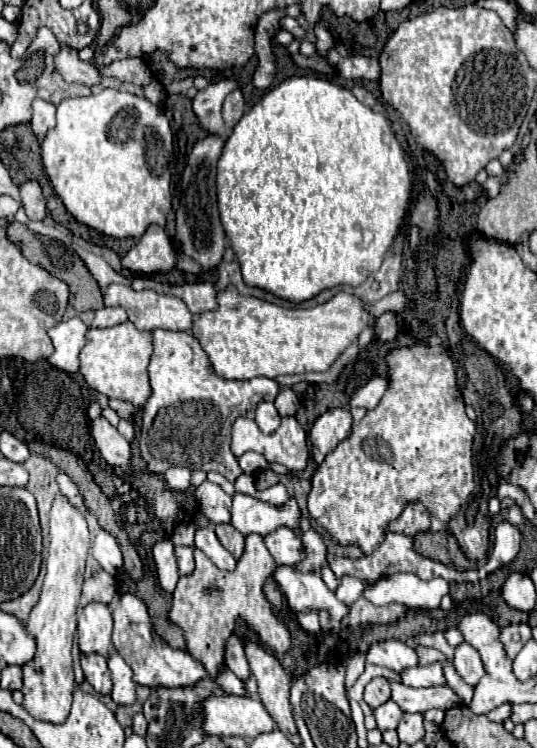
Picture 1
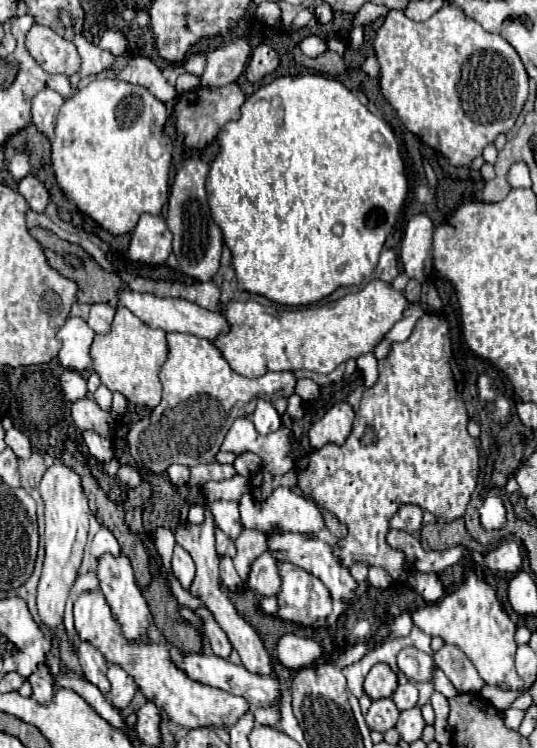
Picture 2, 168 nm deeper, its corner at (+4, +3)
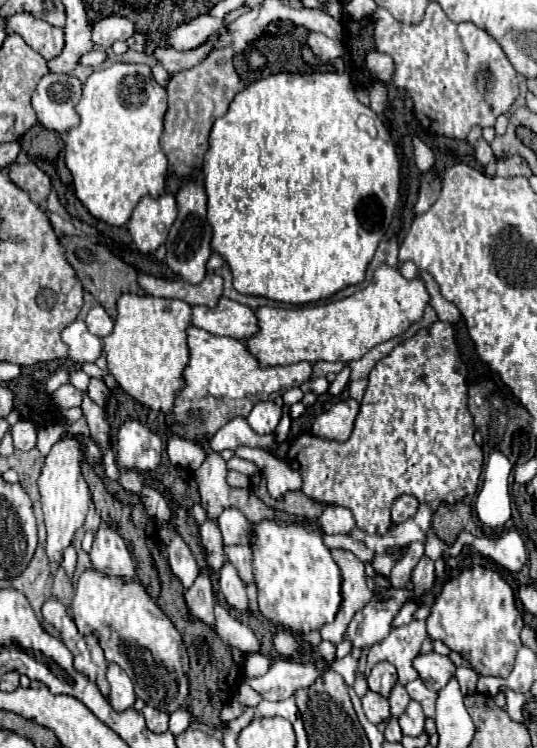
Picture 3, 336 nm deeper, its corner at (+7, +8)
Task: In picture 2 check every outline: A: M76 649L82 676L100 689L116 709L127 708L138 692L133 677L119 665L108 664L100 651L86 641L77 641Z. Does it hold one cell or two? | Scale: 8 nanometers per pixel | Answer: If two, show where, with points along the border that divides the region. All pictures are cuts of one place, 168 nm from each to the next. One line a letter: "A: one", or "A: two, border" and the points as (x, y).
A: two, border (108, 664), (106, 679), (110, 686), (107, 696)

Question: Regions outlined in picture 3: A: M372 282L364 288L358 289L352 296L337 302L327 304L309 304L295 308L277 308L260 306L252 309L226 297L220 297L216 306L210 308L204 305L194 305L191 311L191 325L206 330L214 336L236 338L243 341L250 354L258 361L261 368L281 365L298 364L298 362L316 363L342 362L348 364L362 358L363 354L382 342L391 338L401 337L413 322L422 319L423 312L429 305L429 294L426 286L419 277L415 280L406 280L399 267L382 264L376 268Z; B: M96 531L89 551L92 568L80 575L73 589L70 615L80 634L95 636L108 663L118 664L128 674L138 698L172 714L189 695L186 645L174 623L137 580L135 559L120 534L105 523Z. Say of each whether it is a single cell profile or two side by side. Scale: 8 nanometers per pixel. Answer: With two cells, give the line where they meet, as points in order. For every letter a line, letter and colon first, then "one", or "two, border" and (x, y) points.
A: two, border (254, 309), (257, 329), (243, 341)
B: two, border (92, 567), (106, 576), (116, 576), (123, 583), (129, 583), (134, 578), (136, 579)

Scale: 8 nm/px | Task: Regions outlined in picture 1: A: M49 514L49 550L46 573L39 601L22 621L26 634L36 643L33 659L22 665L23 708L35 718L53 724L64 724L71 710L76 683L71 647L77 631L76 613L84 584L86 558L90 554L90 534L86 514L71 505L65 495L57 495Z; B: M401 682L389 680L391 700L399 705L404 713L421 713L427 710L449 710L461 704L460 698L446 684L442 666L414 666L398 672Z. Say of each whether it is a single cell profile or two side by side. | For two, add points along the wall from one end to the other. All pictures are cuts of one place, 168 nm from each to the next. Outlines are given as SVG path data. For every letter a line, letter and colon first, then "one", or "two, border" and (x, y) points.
A: one
B: two, border (401, 681), (404, 685), (415, 687), (445, 684)

